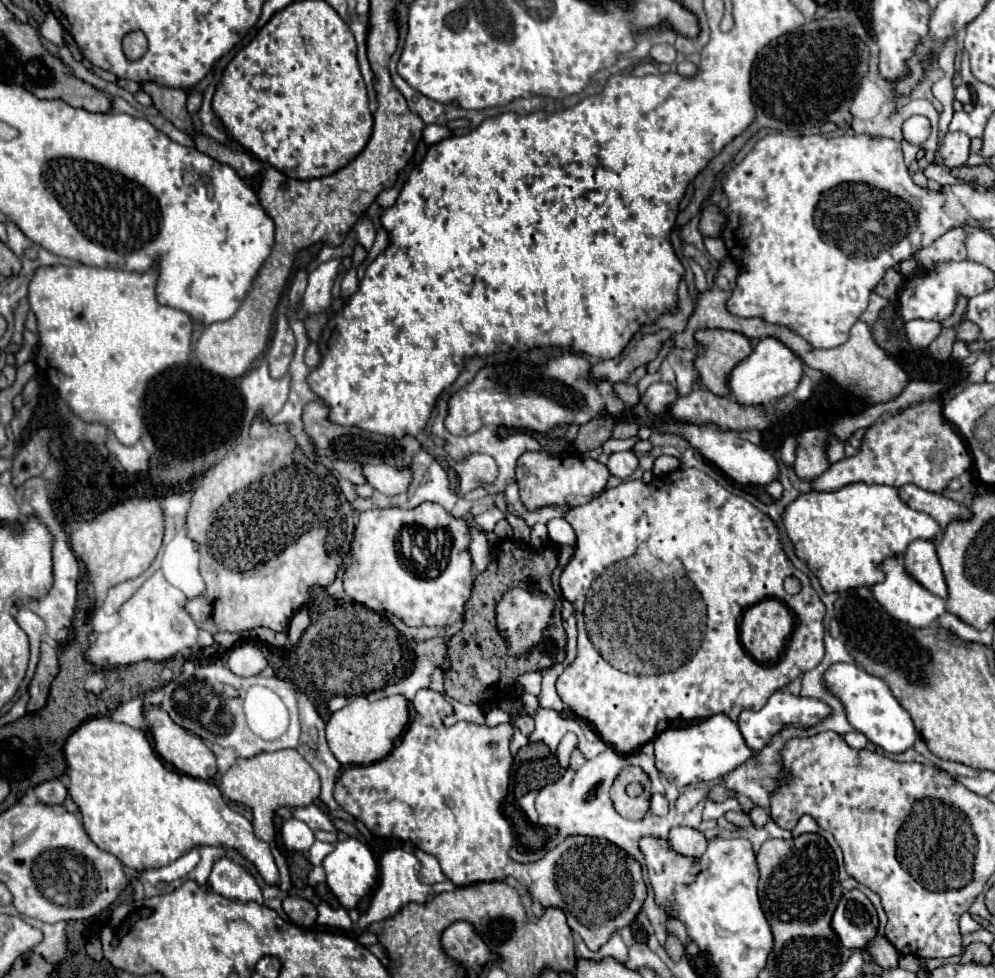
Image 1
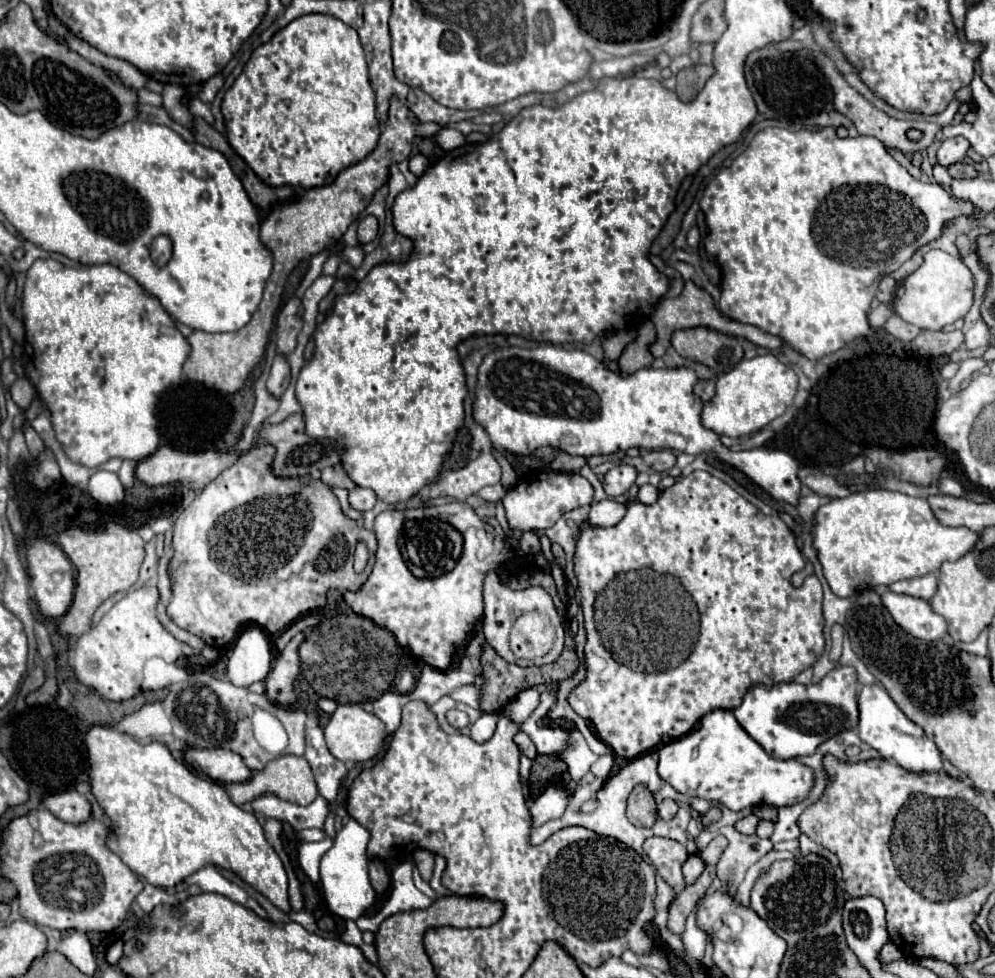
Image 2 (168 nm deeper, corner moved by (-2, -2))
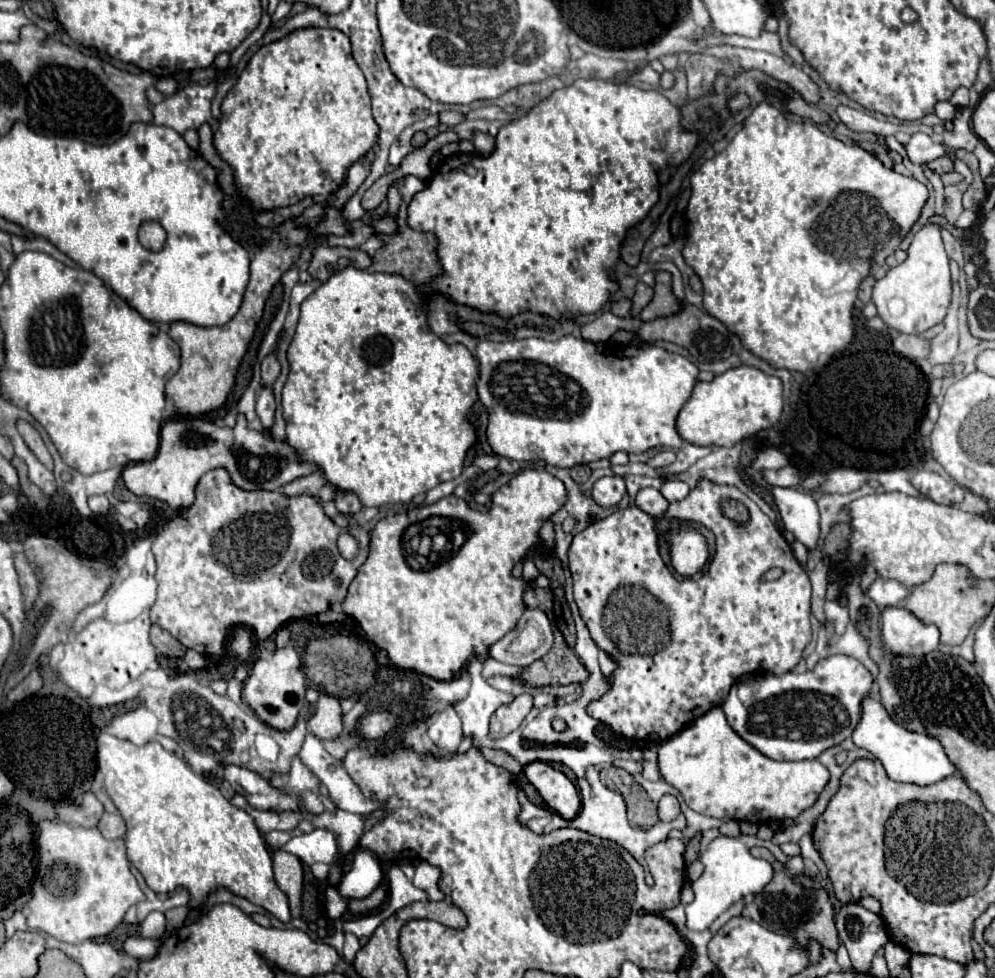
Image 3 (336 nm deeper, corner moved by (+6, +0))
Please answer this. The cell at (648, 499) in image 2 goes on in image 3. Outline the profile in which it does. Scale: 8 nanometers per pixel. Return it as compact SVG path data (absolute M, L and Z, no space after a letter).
M642 488L636 494L636 506L640 506L644 512L652 516L662 516L668 508L668 502L656 488Z

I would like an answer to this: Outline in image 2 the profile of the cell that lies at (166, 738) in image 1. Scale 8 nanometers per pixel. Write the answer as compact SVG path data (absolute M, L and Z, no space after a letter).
M188 748L184 752L184 758L188 764L192 764L196 770L200 770L202 774L206 774L212 780L236 784L236 782L248 782L252 776L252 772L244 764L244 760L230 750Z

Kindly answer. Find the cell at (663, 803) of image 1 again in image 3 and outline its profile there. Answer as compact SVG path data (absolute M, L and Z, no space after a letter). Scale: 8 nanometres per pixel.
M666 794L660 802L658 802L658 818L662 822L672 822L676 816L680 814L680 806L678 806L678 800L670 794Z

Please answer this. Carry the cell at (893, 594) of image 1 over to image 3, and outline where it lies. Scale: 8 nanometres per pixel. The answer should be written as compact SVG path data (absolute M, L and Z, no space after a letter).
M902 606L882 610L882 638L892 654L902 656L928 654L940 644L938 628L934 628L934 624L924 624Z

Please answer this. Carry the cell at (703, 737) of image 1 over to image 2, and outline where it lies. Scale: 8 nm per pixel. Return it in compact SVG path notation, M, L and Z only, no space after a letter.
M712 710L710 714L706 714L702 718L702 724L698 730L692 730L690 734L676 738L674 742L660 748L658 774L680 794L724 804L726 808L730 808L734 812L740 812L740 810L752 808L752 806L762 806L762 804L768 804L774 808L798 804L808 798L808 794L814 786L814 778L816 778L814 770L804 766L798 760L778 760L778 758L772 758L770 754L766 754L764 748L756 740L752 740L746 734L746 730L736 722L736 718L730 710Z

